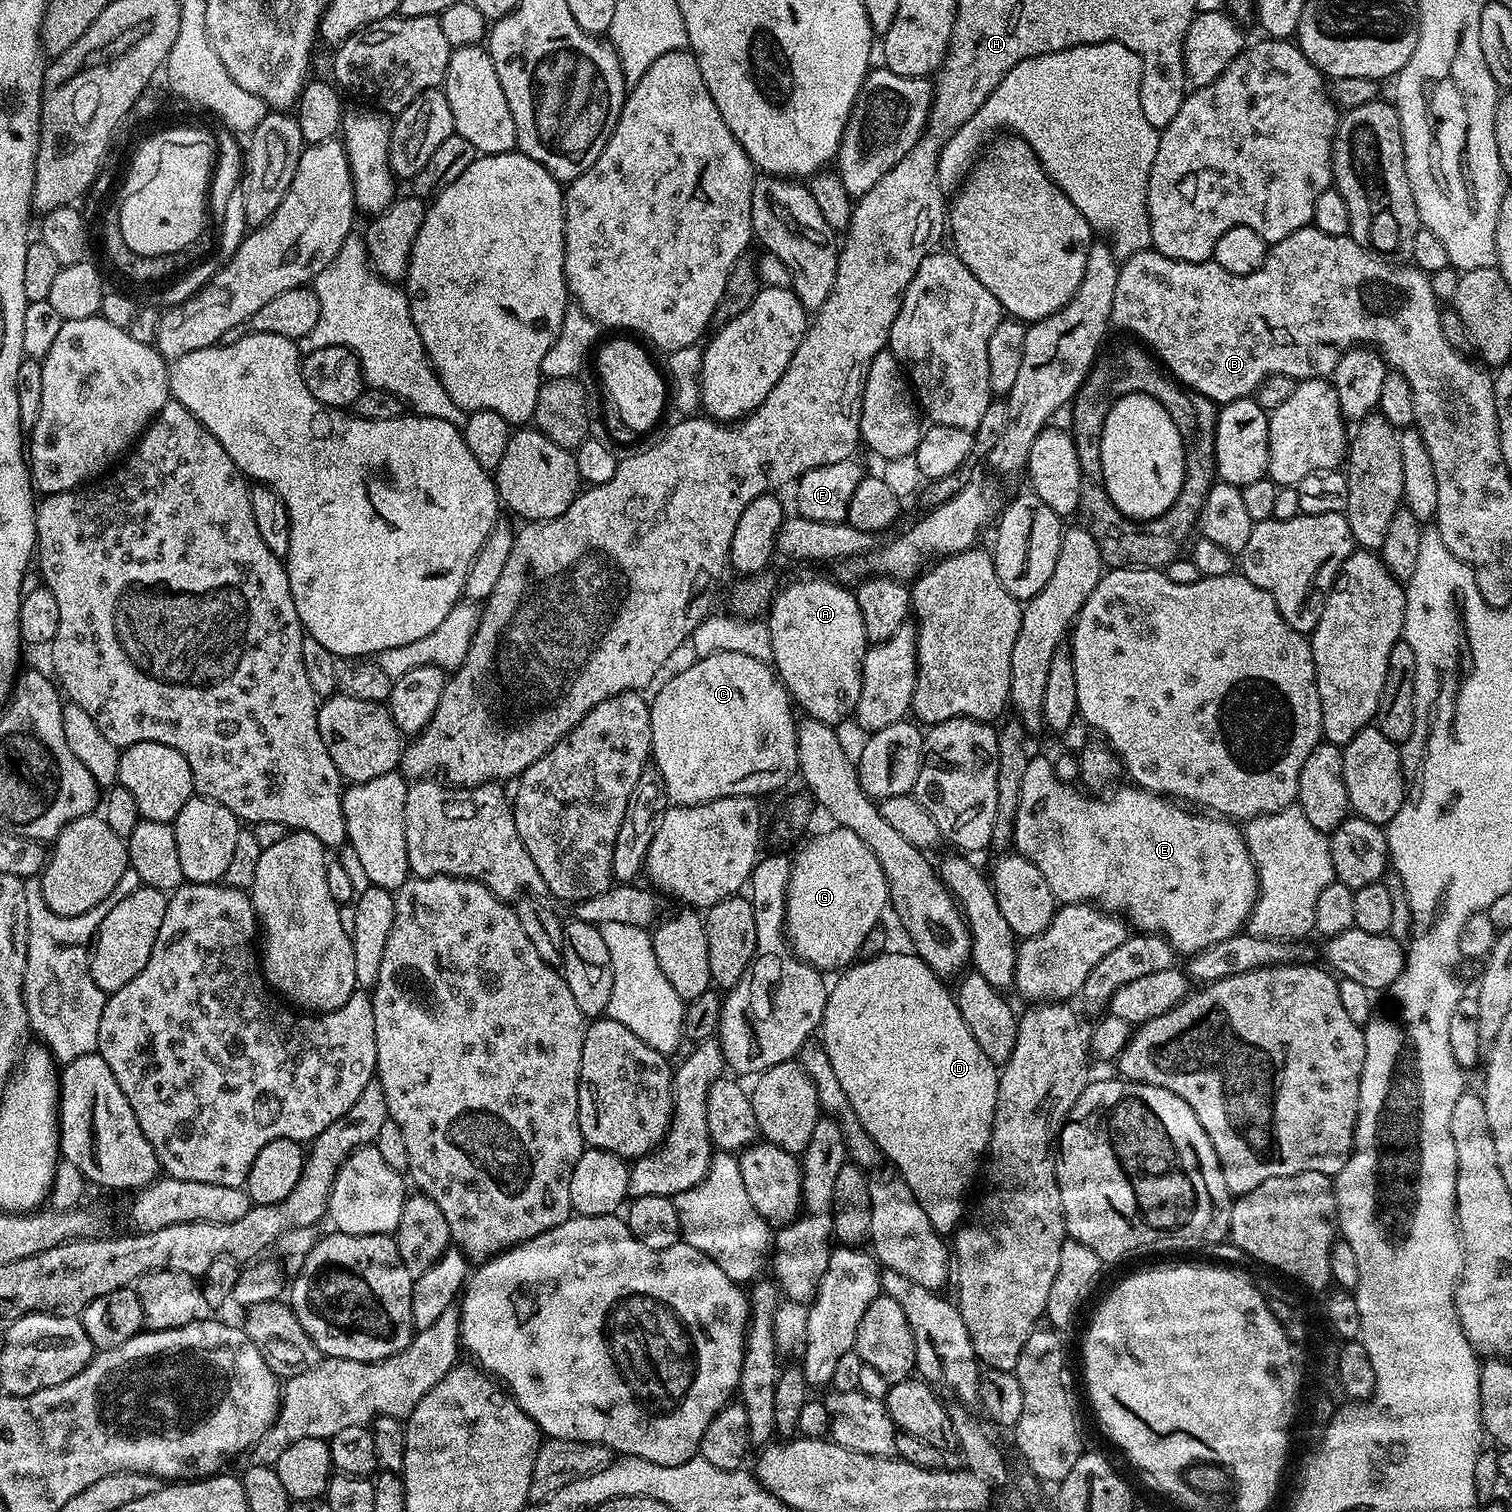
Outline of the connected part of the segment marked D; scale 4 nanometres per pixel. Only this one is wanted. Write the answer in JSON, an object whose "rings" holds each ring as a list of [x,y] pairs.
{"rings":[[[885,950],[880,953],[879,956],[870,956],[861,959],[859,962],[853,963],[851,966],[843,969],[839,973],[840,976],[829,987],[828,1001],[826,1002],[826,1010],[824,1011],[824,1023],[822,1025],[822,1043],[826,1054],[830,1058],[830,1066],[834,1066],[834,1074],[838,1077],[838,1083],[842,1085],[842,1090],[846,1090],[846,1098],[850,1098],[850,1106],[854,1106],[854,1114],[860,1119],[860,1124],[866,1130],[866,1134],[870,1134],[870,1138],[874,1138],[874,1142],[880,1148],[880,1155],[885,1161],[888,1160],[893,1164],[895,1171],[898,1173],[901,1180],[906,1181],[910,1186],[910,1190],[914,1194],[914,1198],[918,1202],[918,1206],[922,1206],[922,1210],[926,1210],[926,1218],[930,1218],[930,1226],[934,1226],[934,1230],[941,1234],[955,1233],[956,1229],[960,1227],[962,1221],[966,1216],[966,1208],[964,1212],[964,1195],[968,1192],[968,1187],[972,1184],[972,1179],[977,1179],[978,1173],[982,1168],[982,1161],[985,1159],[988,1143],[992,1137],[992,1127],[994,1126],[994,1110],[996,1109],[996,1103],[998,1102],[998,1082],[1000,1081],[1000,1074],[998,1071],[998,1065],[994,1062],[990,1062],[990,1058],[986,1058],[986,1054],[982,1054],[982,1046],[978,1046],[978,1042],[974,1042],[974,1034],[970,1034],[970,1026],[966,1026],[966,1022],[962,1018],[962,1014],[958,1010],[956,1005],[955,995],[947,988],[945,981],[941,977],[937,976],[934,970],[930,970],[930,966],[925,960],[920,959],[919,956],[913,954],[911,951],[905,950],[905,952],[892,952],[893,950]]]}

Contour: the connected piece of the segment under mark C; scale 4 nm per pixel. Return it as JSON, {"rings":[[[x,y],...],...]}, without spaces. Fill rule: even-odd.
{"rings":[[[716,652],[709,656],[693,659],[689,668],[681,670],[677,676],[672,676],[656,692],[656,697],[651,697],[650,726],[652,727],[652,754],[654,766],[662,774],[662,782],[666,786],[666,794],[673,805],[689,808],[695,804],[705,804],[718,798],[727,796],[755,796],[763,797],[763,792],[776,792],[791,776],[798,772],[798,742],[796,741],[797,713],[794,711],[794,701],[788,695],[780,677],[767,663],[758,661],[757,658],[748,658],[746,654]]]}

